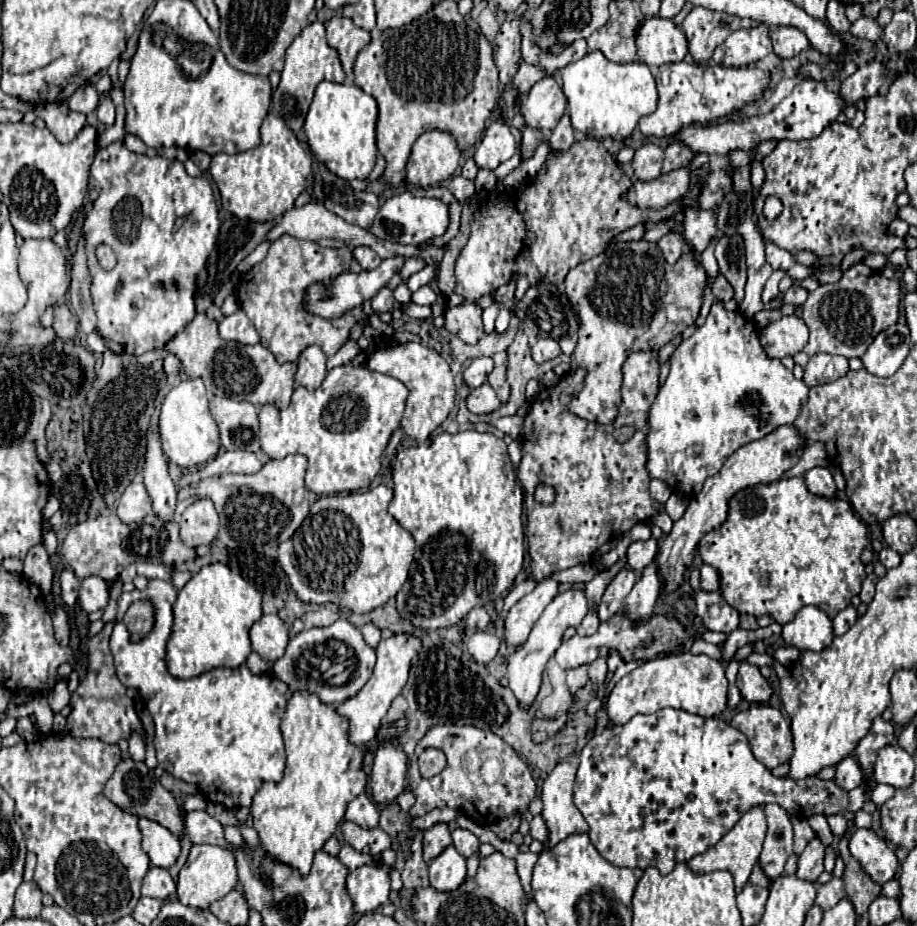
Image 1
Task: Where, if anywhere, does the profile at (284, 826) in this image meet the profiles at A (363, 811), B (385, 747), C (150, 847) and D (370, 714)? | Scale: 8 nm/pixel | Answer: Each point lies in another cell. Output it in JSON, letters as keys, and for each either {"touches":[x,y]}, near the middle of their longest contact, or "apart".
{"A":{"touches":[351,801]},"B":{"touches":[368,785]},"C":"apart","D":{"touches":[348,728]}}

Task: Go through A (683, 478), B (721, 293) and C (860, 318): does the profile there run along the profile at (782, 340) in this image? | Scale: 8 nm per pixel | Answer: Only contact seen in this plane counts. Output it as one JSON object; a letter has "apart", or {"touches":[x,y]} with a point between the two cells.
{"A":{"touches":[765,350]},"B":"apart","C":{"touches":[808,332]}}

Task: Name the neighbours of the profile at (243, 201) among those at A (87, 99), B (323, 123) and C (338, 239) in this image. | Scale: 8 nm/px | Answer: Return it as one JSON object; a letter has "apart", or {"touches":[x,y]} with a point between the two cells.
{"A":"apart","B":{"touches":[309,150]},"C":{"touches":[283,213]}}

